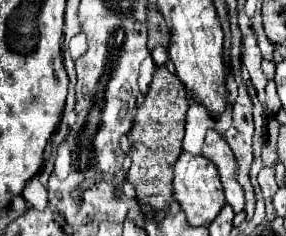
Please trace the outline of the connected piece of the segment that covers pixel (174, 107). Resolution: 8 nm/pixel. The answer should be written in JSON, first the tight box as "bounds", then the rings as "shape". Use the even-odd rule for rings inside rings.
{"bounds":[127,66,189,214],"shape":[[[157,66],[151,88],[145,96],[145,102],[139,106],[135,124],[131,130],[131,138],[135,146],[129,152],[131,168],[127,172],[127,180],[135,188],[135,196],[141,206],[149,206],[153,214],[165,210],[173,202],[173,166],[183,152],[183,130],[185,130],[185,112],[189,108],[187,92],[181,80],[167,68]]]}

